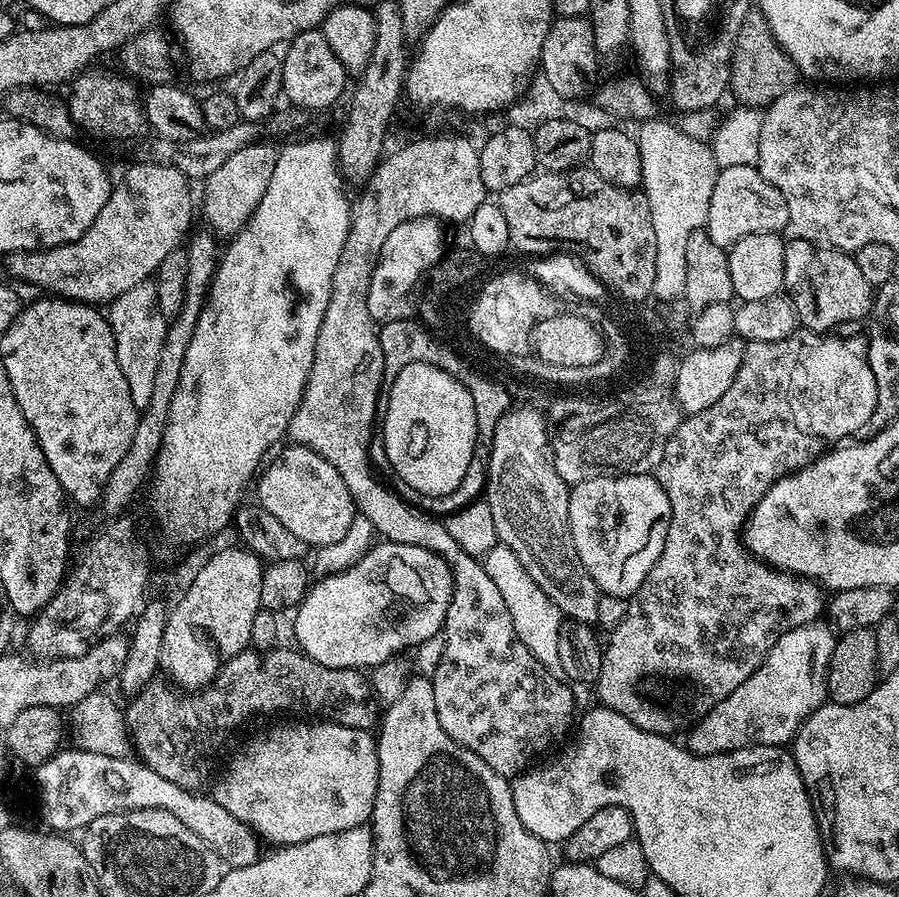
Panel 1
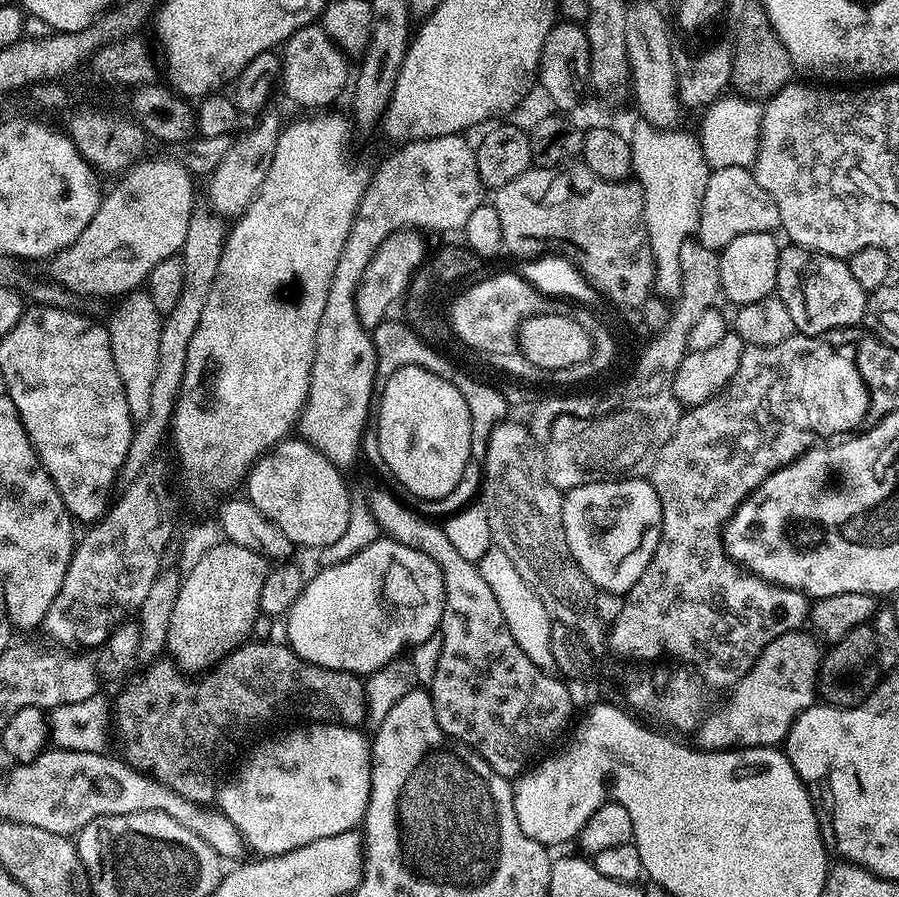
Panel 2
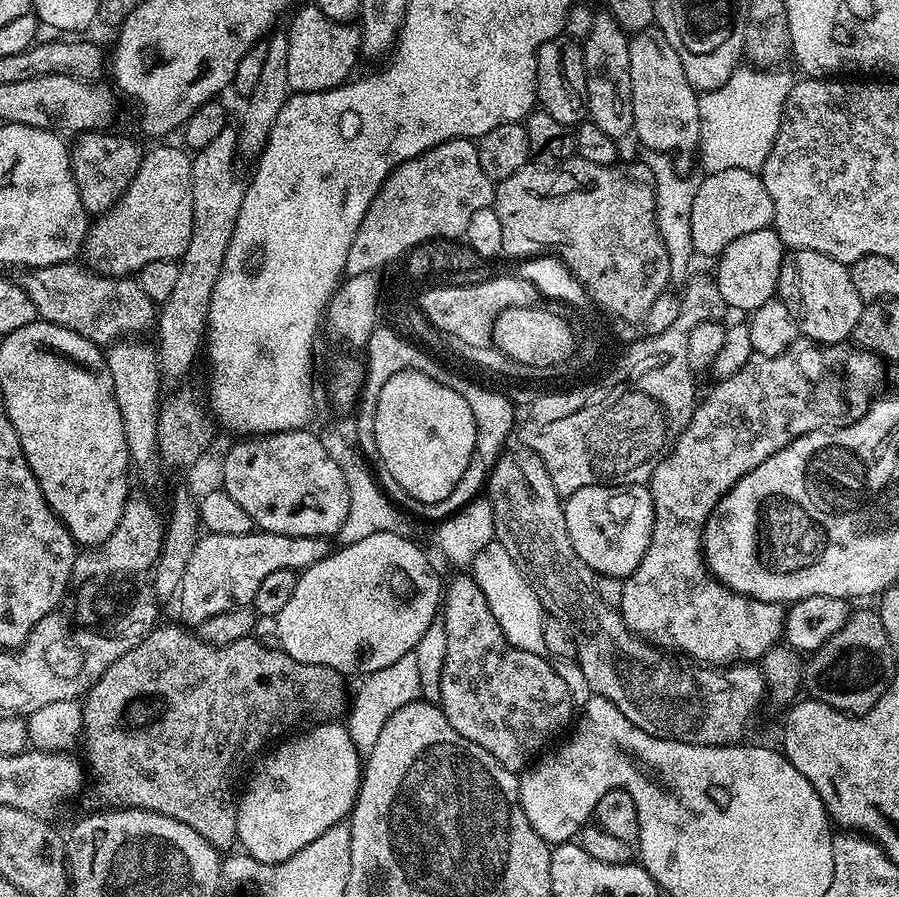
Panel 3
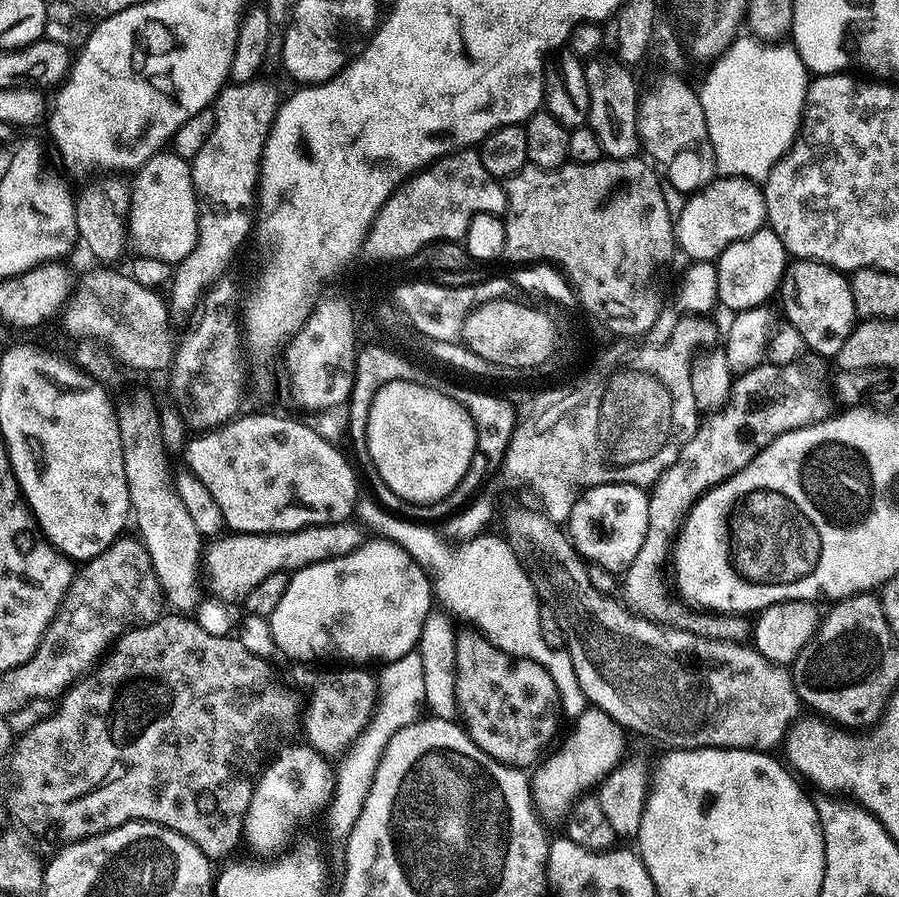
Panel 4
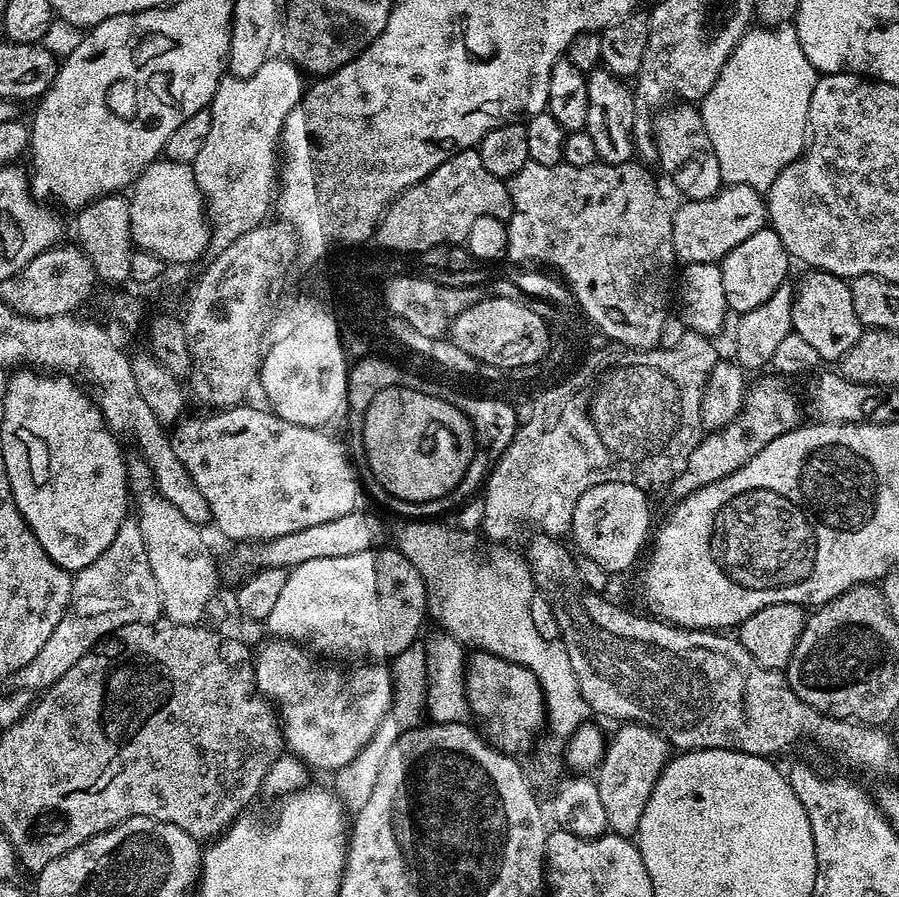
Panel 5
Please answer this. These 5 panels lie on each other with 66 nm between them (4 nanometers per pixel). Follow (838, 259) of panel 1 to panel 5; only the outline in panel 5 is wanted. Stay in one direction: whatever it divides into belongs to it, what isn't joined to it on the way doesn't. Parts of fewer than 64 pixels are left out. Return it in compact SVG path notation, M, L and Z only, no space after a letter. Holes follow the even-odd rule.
M819 270L805 271L805 276L794 284L792 331L802 334L810 347L818 350L821 361L838 362L858 342L862 331L860 320L854 314L850 298L850 284L845 277Z

